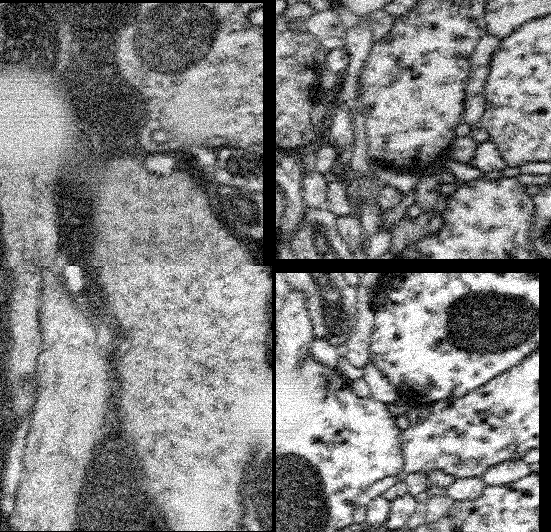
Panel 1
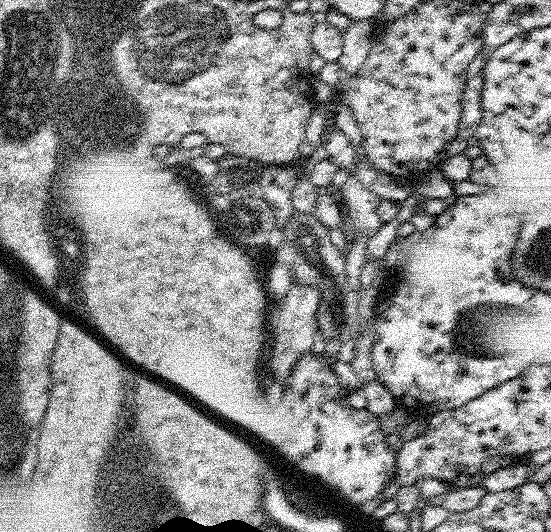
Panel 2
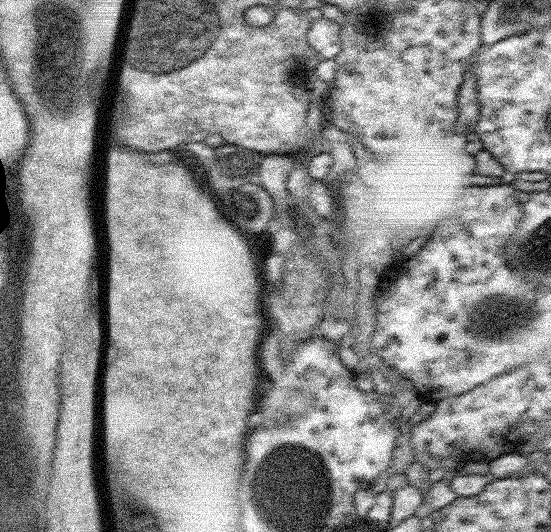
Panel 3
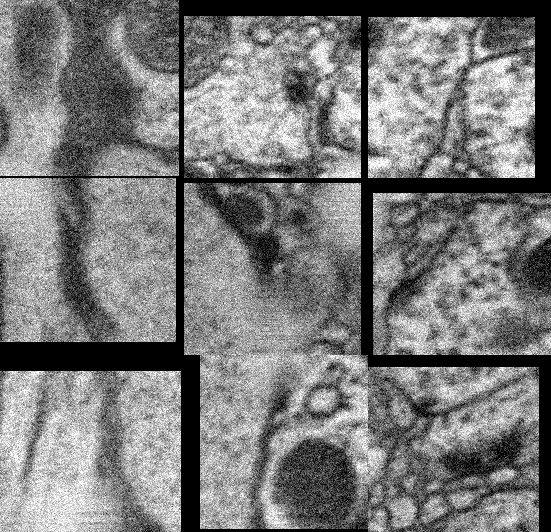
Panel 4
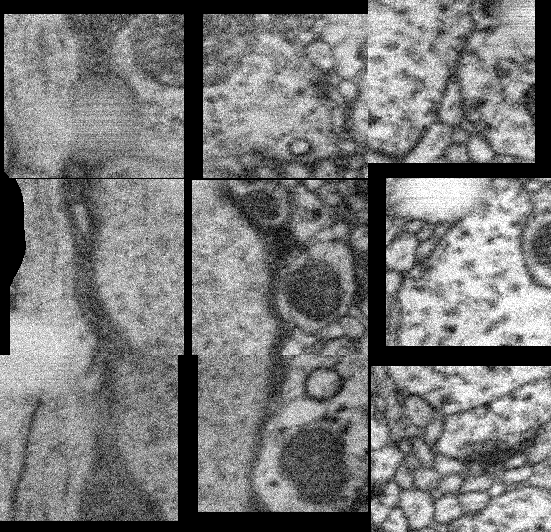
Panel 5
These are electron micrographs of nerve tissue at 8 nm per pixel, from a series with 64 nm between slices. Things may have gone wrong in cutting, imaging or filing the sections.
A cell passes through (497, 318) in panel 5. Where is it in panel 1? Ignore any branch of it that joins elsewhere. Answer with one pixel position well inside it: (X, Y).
(461, 309)

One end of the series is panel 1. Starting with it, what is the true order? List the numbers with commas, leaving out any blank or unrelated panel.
1, 2, 3, 4, 5

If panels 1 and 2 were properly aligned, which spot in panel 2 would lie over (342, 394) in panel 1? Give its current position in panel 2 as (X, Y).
(340, 406)

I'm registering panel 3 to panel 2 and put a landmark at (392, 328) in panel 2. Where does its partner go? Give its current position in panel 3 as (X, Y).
(394, 316)

